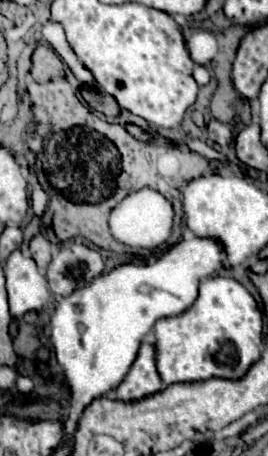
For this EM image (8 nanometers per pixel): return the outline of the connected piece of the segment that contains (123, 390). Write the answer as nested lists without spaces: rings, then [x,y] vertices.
[[[142,343],[136,361],[128,369],[122,383],[116,387],[116,397],[120,401],[136,401],[158,393],[162,389],[162,377],[156,369],[156,347],[152,343]]]

